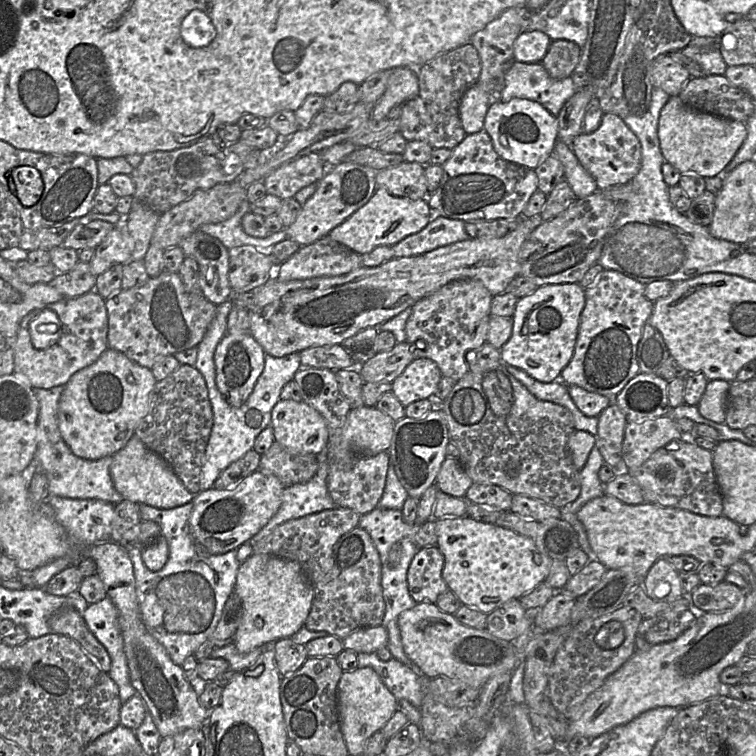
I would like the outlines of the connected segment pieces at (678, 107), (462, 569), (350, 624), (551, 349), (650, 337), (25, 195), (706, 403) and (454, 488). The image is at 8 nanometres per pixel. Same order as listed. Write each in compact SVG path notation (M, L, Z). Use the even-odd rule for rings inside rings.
M671 96L661 110L658 123L660 150L665 159L681 174L716 176L730 163L747 137L746 123L696 111Z
M463 516L436 519L435 531L437 535L436 546L444 557L442 577L448 589L455 593L462 604L476 608L487 615L502 604L519 599L534 589L545 580L550 571L553 560L548 555L541 553L531 538L508 528Z
M357 526L343 534L334 545L332 556L331 570L321 581L314 584L314 598L304 626L311 631L325 631L342 640L358 629L381 625L385 613L381 587L381 560L369 533Z
M577 283L545 285L519 299L512 316L511 337L500 349L501 362L525 371L539 382L560 380L562 370L574 354L585 302L585 291Z
M648 321L643 328L637 349L640 373L658 375L659 369L670 358L672 357L662 335Z
M18 166L12 170L12 179L20 203L25 207L34 206L41 198L44 183L40 172L32 166Z
M708 381L706 390L697 405L701 416L715 423L724 424L729 388L730 383L727 381Z
M446 457L435 483L443 493L462 498L473 482L459 459Z

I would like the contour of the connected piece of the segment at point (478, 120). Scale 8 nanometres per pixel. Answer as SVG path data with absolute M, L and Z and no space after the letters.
M478 84L468 88L459 105L459 116L467 135L484 129L484 121L492 100Z

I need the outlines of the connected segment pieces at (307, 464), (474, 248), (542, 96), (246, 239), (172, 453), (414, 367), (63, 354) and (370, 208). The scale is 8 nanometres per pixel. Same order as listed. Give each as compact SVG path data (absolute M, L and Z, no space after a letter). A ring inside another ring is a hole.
M273 442L266 453L260 456L259 471L277 477L285 487L306 483L317 472L319 462L316 454L292 453Z
M540 215L520 217L518 227L501 238L469 238L430 252L404 258L393 258L377 267L360 266L340 276L318 277L305 280L279 281L271 277L264 285L252 290L254 309L249 311L249 333L264 352L273 357L284 357L304 349L341 345L342 342L367 328L378 328L405 309L414 306L426 296L448 283L460 280L477 280L483 283L492 296L506 291L509 283L520 274L519 253L522 244L541 223Z
M513 60L505 72L505 86L500 102L515 98L541 104L557 117L564 104L577 92L571 77L552 78L542 63L523 63Z
M246 199L229 219L220 223L204 224L197 231L217 238L228 250L244 245L270 250L275 244L288 239L284 229L265 238L248 235L242 227L242 218L248 212L250 212L250 202Z
M180 364L165 379L156 382L150 409L138 424L135 435L168 462L187 490L196 495L201 492L201 468L212 426L213 411L203 376L195 367Z
M416 358L392 382L391 392L404 407L424 399L434 400L434 394L442 377L434 361Z
M95 290L76 298L63 298L37 309L22 318L18 332L10 345L14 351L15 374L26 380L32 388L50 389L64 386L79 370L94 363L108 348L108 314L105 299ZM42 310L56 313L61 323L61 335L51 346L36 349L32 344L30 323L37 318Z
M377 187L369 201L340 225L332 229L328 237L341 243L359 255L371 252L378 246L394 246L404 238L416 234L436 218L427 199L412 200L396 197L386 189Z

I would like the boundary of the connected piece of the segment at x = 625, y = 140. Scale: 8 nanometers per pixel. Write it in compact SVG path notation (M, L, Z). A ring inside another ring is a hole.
M605 113L600 126L592 133L580 133L572 144L573 153L595 179L598 190L631 181L641 166L641 144L634 132L615 114Z

